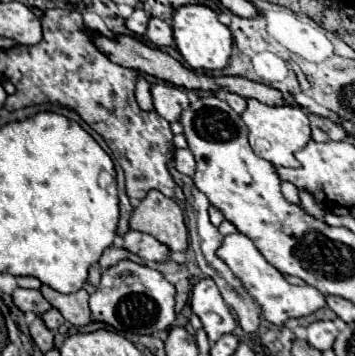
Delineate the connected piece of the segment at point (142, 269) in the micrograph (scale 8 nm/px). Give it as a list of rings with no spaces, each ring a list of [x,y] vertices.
[[[120,261],[118,265],[108,267],[102,273],[102,283],[90,297],[90,311],[96,321],[104,321],[112,325],[116,331],[156,335],[158,331],[168,329],[176,319],[174,297],[174,285],[166,281],[166,277],[160,271],[146,265],[138,265],[134,261]]]

